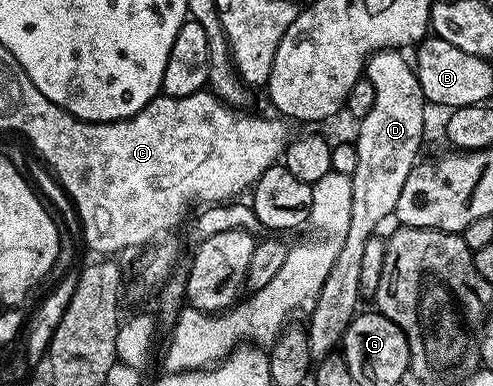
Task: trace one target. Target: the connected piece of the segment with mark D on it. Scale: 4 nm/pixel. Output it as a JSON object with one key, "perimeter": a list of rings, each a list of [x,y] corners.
{"perimeter":[[[379,49],[368,59],[366,79],[374,83],[374,107],[359,118],[360,130],[354,138],[358,167],[351,175],[350,228],[342,251],[338,251],[338,259],[334,259],[334,267],[330,267],[330,275],[326,275],[326,283],[322,283],[322,291],[307,314],[308,342],[316,359],[328,356],[343,342],[344,332],[361,308],[359,283],[362,249],[370,236],[378,231],[378,223],[395,214],[403,184],[421,156],[426,102],[413,62],[409,58],[407,61],[404,56],[403,52],[395,49]]]}

